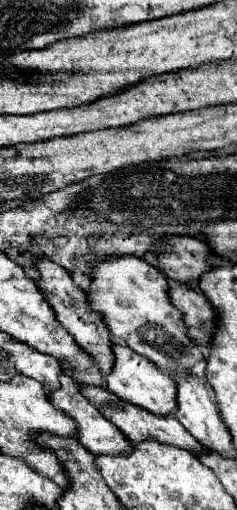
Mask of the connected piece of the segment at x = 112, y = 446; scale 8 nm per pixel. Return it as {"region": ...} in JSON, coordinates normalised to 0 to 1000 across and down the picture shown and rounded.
{"region":[[[270,731],[253,735],[253,763],[211,767],[203,782],[211,782],[211,790],[219,790],[245,806],[262,806],[270,814],[287,814],[287,818],[304,818],[304,822],[321,825],[321,833],[329,833],[321,861],[329,861],[380,888],[397,888],[397,892],[489,892],[489,888],[540,884],[549,869],[540,869],[540,861],[523,861],[523,849],[515,849],[489,833],[473,833],[464,825],[447,825],[439,814],[422,814],[422,806],[414,806],[405,798],[388,798],[388,790],[371,790],[371,786],[354,782],[354,775],[338,775],[338,767],[329,767],[329,759],[312,755],[312,747],[304,747],[295,739],[278,739]]]}

